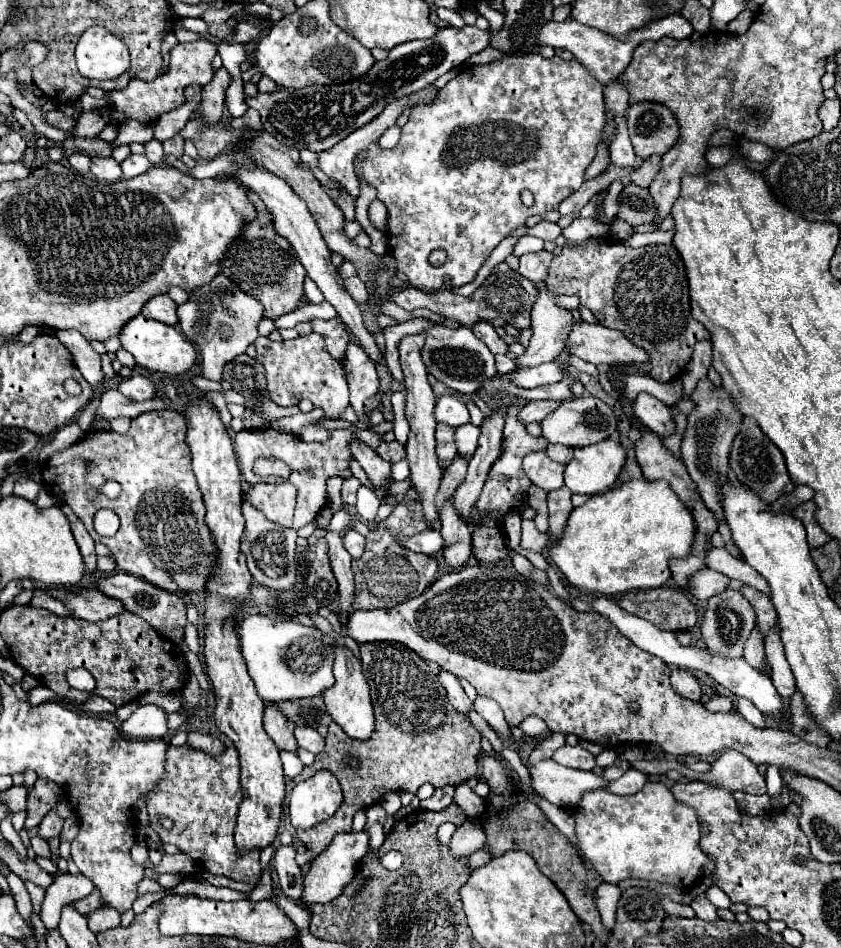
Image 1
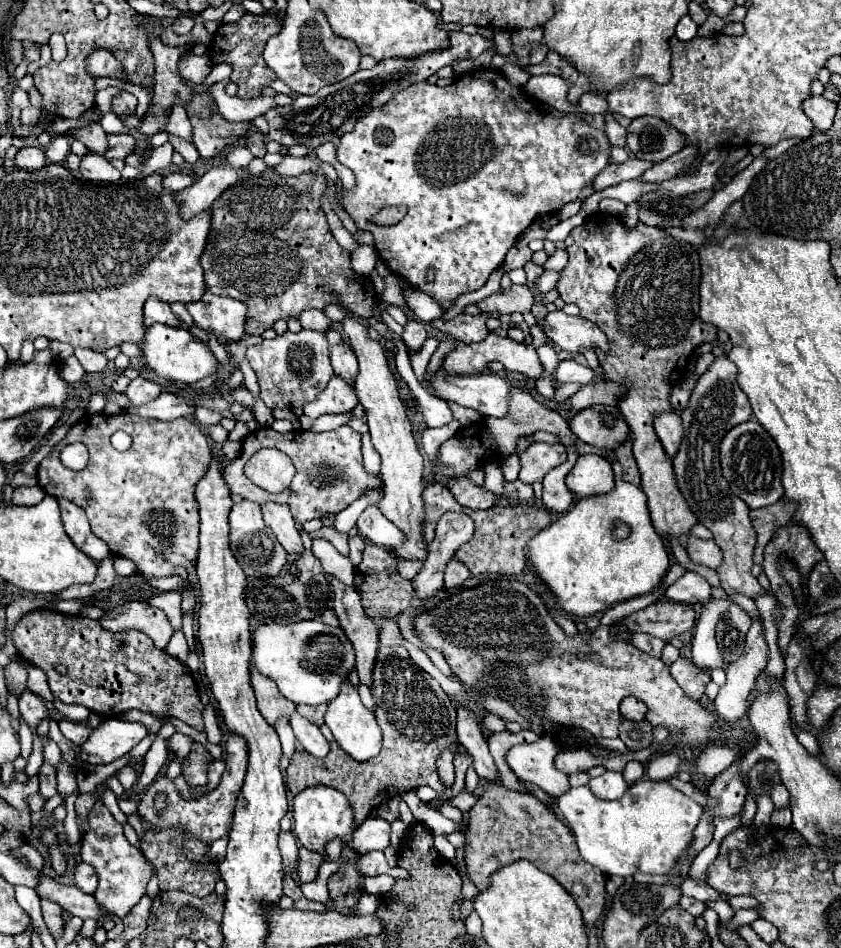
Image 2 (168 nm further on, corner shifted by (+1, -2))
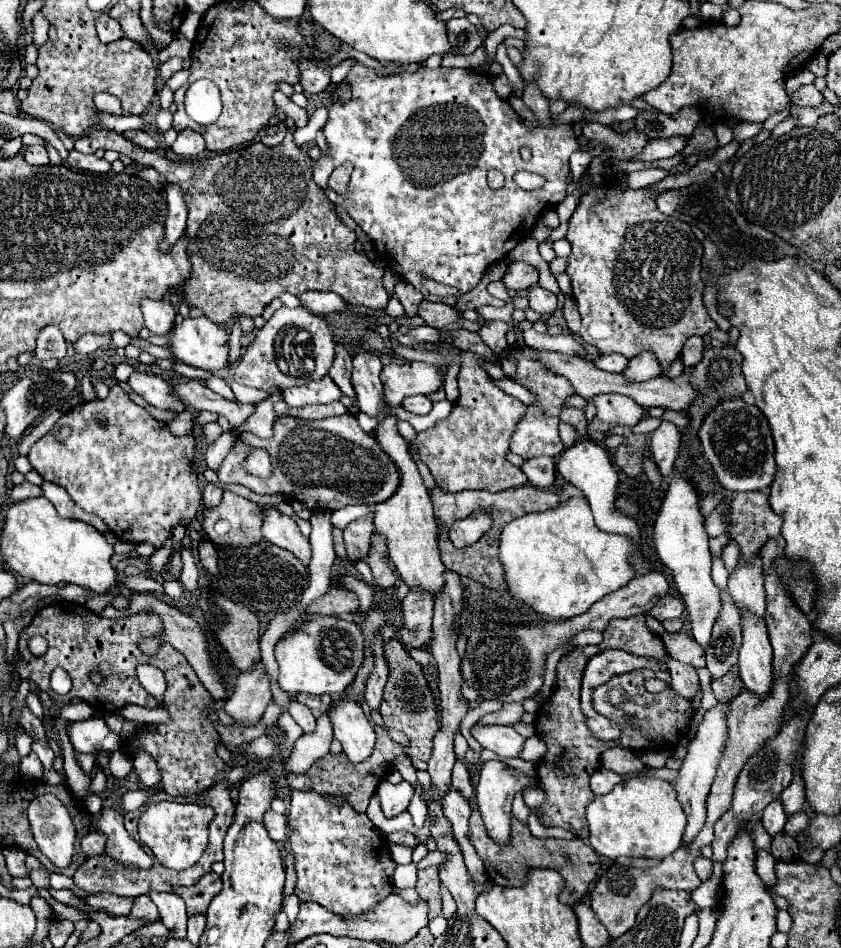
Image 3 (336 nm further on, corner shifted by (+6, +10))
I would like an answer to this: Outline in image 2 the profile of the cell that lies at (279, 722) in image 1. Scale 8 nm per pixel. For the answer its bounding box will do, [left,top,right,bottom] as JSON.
[249,660,295,724]

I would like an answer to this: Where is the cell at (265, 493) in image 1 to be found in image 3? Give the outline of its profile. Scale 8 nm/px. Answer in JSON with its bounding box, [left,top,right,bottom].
[262,506,310,564]

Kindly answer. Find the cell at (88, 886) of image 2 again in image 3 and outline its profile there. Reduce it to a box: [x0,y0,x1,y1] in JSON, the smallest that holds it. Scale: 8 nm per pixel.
[80,832,104,858]

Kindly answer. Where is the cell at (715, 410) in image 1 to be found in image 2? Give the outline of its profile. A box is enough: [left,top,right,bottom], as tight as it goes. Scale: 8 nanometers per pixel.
[673,356,765,598]

